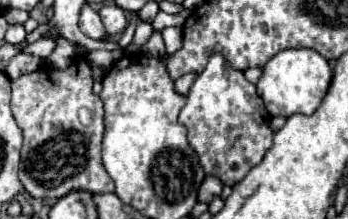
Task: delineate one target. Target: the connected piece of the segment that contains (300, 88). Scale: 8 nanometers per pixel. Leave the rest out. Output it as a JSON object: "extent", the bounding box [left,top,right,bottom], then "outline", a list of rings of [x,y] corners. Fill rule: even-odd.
{"extent":[256,49,332,117],"outline":[[[286,49],[274,55],[264,67],[262,67],[262,77],[256,83],[258,95],[262,97],[266,111],[276,117],[284,115],[290,117],[294,113],[302,115],[312,115],[318,105],[322,103],[332,79],[332,67],[330,63],[318,55],[316,51],[310,49]]]}

